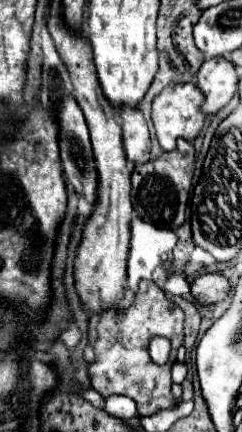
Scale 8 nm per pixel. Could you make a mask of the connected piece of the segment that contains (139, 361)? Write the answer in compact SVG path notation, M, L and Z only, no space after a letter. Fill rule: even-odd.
M141 281L133 303L121 313L103 313L97 325L95 361L89 365L91 387L103 397L127 395L137 403L139 415L155 415L163 409L173 409L177 403L171 393L171 367L177 361L177 349L183 345L183 311L167 299L165 291L153 281ZM153 337L167 337L171 341L169 363L157 365L149 357L149 343Z

